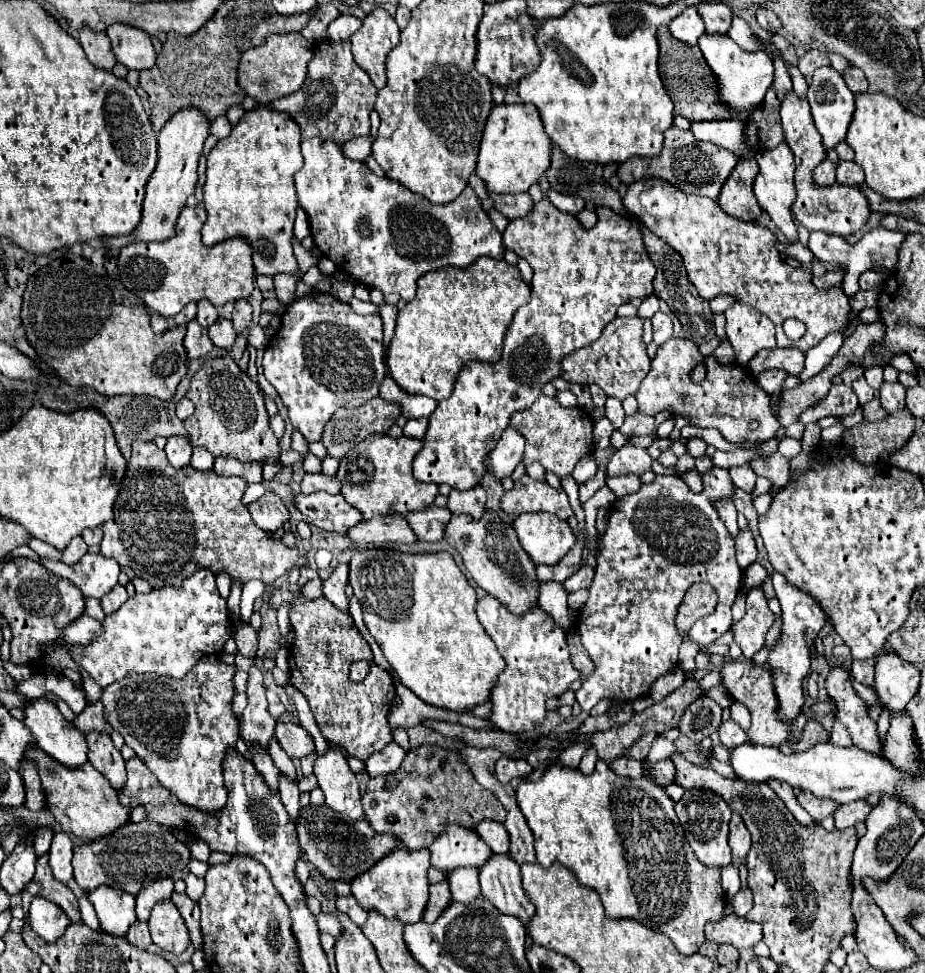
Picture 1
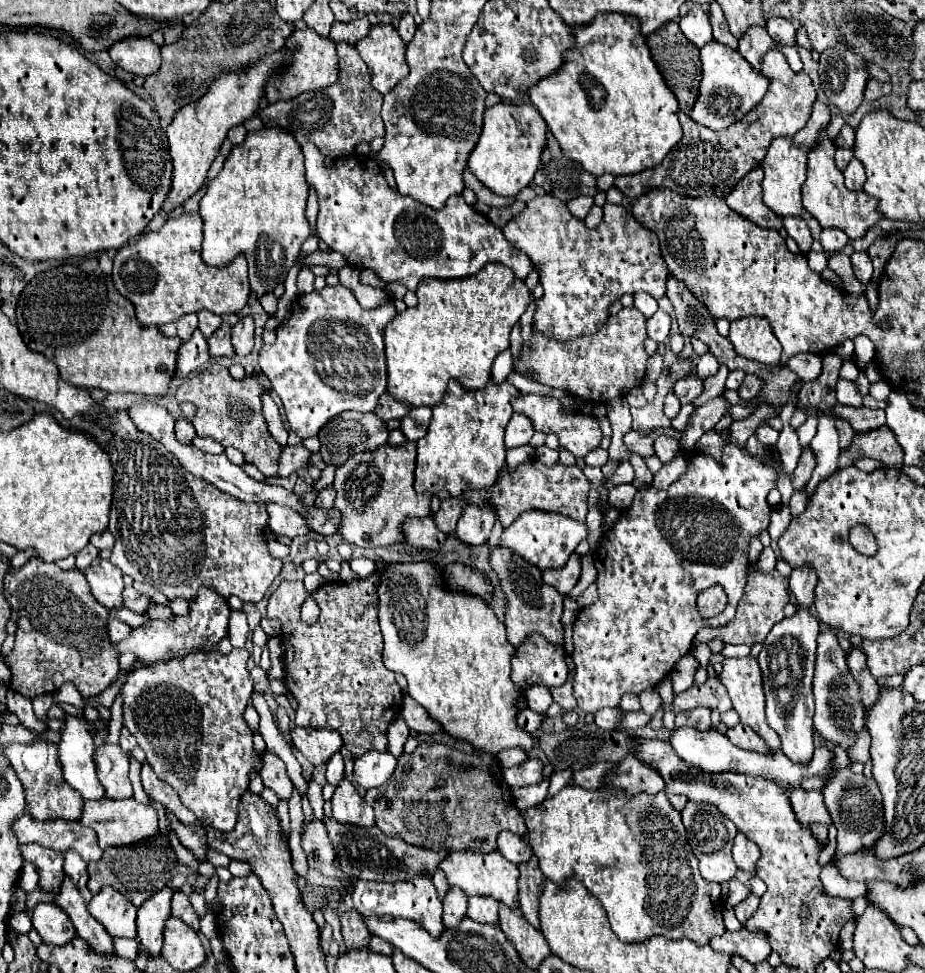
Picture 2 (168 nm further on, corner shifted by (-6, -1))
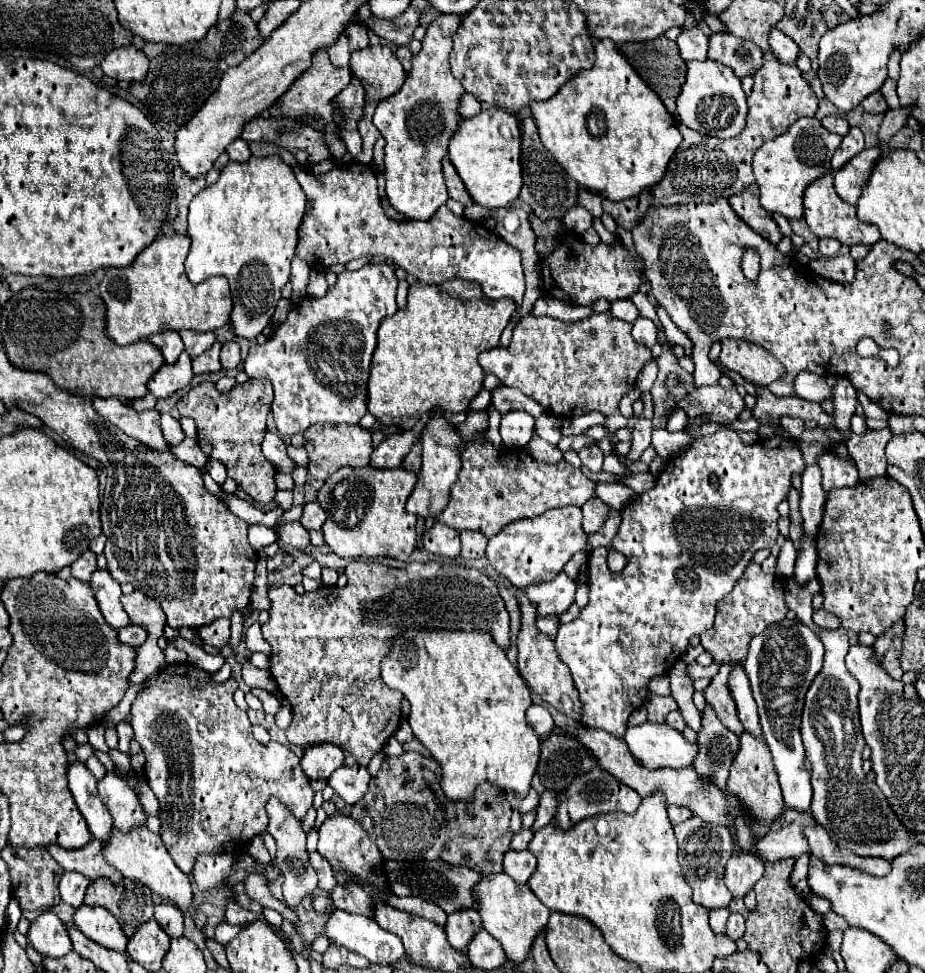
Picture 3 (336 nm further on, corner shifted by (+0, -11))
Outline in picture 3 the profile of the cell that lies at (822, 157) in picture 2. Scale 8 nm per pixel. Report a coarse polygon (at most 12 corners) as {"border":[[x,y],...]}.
{"border":[[832,173],[804,191],[804,219],[816,237],[848,247],[880,239],[840,201]]}

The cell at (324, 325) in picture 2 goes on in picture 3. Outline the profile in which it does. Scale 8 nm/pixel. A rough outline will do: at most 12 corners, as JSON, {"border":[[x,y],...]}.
{"border":[[394,267],[344,271],[254,345],[282,437],[358,424]]}

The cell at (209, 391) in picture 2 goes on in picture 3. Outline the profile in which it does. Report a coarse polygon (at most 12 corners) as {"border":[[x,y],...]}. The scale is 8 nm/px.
{"border":[[268,379],[206,381],[178,403],[200,449],[258,503],[276,495],[260,451]]}

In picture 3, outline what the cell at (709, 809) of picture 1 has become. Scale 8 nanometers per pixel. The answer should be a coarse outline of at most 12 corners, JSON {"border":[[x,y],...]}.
{"border":[[700,817],[674,831],[692,901],[728,907],[728,829]]}

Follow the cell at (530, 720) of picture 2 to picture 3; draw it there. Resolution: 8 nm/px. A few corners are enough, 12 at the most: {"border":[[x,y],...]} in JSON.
{"border":[[530,705],[526,721],[538,737],[554,729],[552,715],[542,705]]}

